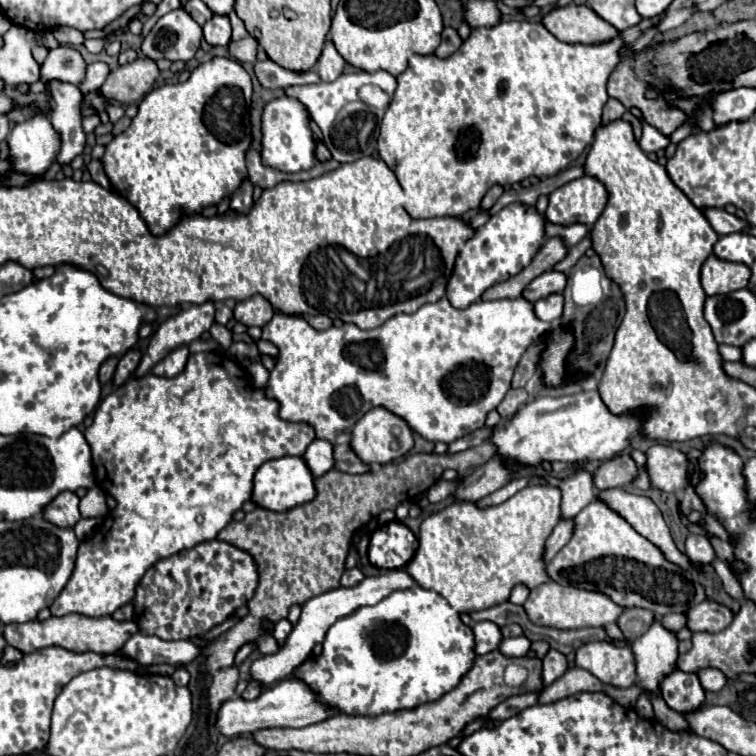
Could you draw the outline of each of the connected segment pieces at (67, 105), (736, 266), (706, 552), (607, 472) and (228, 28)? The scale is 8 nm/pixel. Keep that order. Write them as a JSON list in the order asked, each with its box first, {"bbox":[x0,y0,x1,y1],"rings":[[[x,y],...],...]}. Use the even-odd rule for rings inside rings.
[{"bbox":[46,81,84,165],"rings":[[[48,81],[46,89],[52,95],[54,111],[52,125],[62,135],[62,147],[56,157],[60,165],[70,165],[76,155],[84,151],[84,131],[82,131],[82,93],[76,85],[68,85],[62,81]]]},{"bbox":[702,255,752,295],"rings":[[[710,255],[702,265],[702,287],[706,295],[722,295],[748,287],[752,271],[744,263],[722,261]]]},{"bbox":[686,533,716,563],"rings":[[[692,533],[686,539],[686,555],[700,563],[712,563],[716,559],[714,547],[704,533]]]},{"bbox":[594,455,638,491],"rings":[[[620,455],[600,465],[600,469],[594,473],[594,485],[600,491],[624,487],[624,485],[630,485],[636,479],[636,475],[638,475],[638,467],[634,459],[630,455]]]},{"bbox":[204,15,232,47],"rings":[[[214,15],[204,25],[204,39],[210,45],[222,45],[222,47],[226,47],[230,43],[230,35],[232,35],[232,25],[230,25],[230,19],[228,17]]]}]

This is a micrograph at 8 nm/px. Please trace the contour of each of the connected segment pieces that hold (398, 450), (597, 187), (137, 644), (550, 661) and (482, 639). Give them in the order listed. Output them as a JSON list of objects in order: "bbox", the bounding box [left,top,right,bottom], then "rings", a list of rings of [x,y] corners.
[{"bbox":[350,409,414,465],"rings":[[[370,409],[354,425],[350,443],[356,455],[368,465],[398,459],[414,445],[408,423],[388,413],[388,409]]]},{"bbox":[544,175,608,227],"rings":[[[584,175],[552,191],[544,215],[548,221],[558,225],[586,223],[592,227],[602,215],[608,197],[608,189],[596,177]]]},{"bbox":[118,633,200,665],"rings":[[[134,633],[118,653],[128,655],[140,665],[156,665],[156,663],[188,665],[188,661],[200,657],[200,645],[192,641],[164,641],[160,637]]]},{"bbox":[542,649,568,685],"rings":[[[550,649],[550,651],[546,653],[546,657],[542,659],[542,663],[544,663],[544,667],[542,667],[544,685],[554,683],[554,681],[560,679],[560,677],[566,673],[566,669],[568,669],[566,657],[564,657],[560,651],[556,651],[556,649]]]},{"bbox":[472,621,502,655],"rings":[[[480,621],[472,625],[472,633],[474,633],[474,651],[478,655],[496,651],[502,643],[502,631],[496,623],[492,621]]]}]

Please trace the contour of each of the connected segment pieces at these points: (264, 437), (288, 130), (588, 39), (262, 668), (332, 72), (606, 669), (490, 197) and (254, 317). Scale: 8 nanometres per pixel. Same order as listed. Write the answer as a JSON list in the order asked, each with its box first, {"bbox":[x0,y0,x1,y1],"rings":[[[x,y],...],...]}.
[{"bbox":[50,351,316,617],"rings":[[[212,351],[190,355],[184,371],[176,377],[156,377],[152,373],[132,377],[98,405],[84,437],[92,449],[96,483],[106,495],[116,499],[116,507],[98,525],[92,539],[80,543],[72,577],[50,605],[56,617],[68,613],[106,617],[130,603],[138,581],[156,561],[216,539],[220,529],[252,497],[254,475],[262,463],[286,455],[302,457],[316,433],[312,425],[284,421],[278,415],[276,401],[264,389],[252,387],[236,361]]]},{"bbox":[262,97,316,173],"rings":[[[292,97],[274,99],[264,107],[262,117],[262,161],[284,173],[306,171],[316,163],[314,157],[314,131],[310,127],[308,109]]]},{"bbox":[542,5,618,43],"rings":[[[566,5],[552,7],[544,17],[542,25],[560,41],[566,43],[602,43],[614,37],[618,31],[600,19],[588,5]]]},{"bbox":[250,569,416,687],"rings":[[[390,569],[390,571],[382,571],[380,575],[366,577],[364,581],[360,581],[354,587],[336,587],[336,589],[330,589],[328,593],[312,597],[310,601],[306,601],[302,605],[300,621],[298,621],[298,625],[294,625],[292,633],[288,635],[286,645],[280,647],[276,655],[264,655],[262,659],[254,661],[254,665],[250,667],[252,679],[260,681],[264,687],[270,687],[272,683],[276,683],[280,679],[290,677],[292,669],[296,669],[296,665],[300,665],[300,661],[304,661],[304,657],[310,657],[312,649],[324,641],[324,633],[328,633],[328,629],[336,623],[336,619],[346,617],[348,613],[354,613],[356,609],[360,609],[364,605],[376,605],[378,601],[388,597],[388,593],[392,593],[392,591],[410,589],[414,585],[416,585],[416,581],[404,569]]]},{"bbox":[316,39,346,81],"rings":[[[326,39],[324,51],[322,51],[322,55],[318,59],[318,67],[316,67],[318,75],[324,81],[336,81],[336,77],[340,77],[340,73],[344,73],[344,65],[346,65],[346,61],[340,57],[340,53],[332,45],[332,41]]]},{"bbox":[576,641,634,687],"rings":[[[610,641],[582,645],[576,651],[576,667],[616,687],[630,687],[634,683],[634,655],[630,647],[614,647]]]},{"bbox":[480,185,502,211],"rings":[[[494,185],[494,187],[484,195],[484,199],[482,199],[482,203],[480,203],[480,209],[482,209],[482,211],[488,211],[488,209],[498,201],[500,195],[502,195],[502,187],[500,187],[500,185]]]},{"bbox":[234,295,274,325],"rings":[[[256,295],[256,297],[250,297],[248,301],[240,301],[236,307],[234,307],[234,319],[244,323],[244,325],[266,325],[274,315],[274,309],[270,305],[268,299]]]}]

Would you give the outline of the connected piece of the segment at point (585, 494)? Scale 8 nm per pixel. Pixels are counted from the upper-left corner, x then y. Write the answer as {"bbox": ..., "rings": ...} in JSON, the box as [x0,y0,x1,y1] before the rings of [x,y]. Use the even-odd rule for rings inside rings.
{"bbox":[560,471,596,519],"rings":[[[576,471],[568,479],[560,481],[562,491],[562,519],[576,517],[596,495],[590,471]]]}

